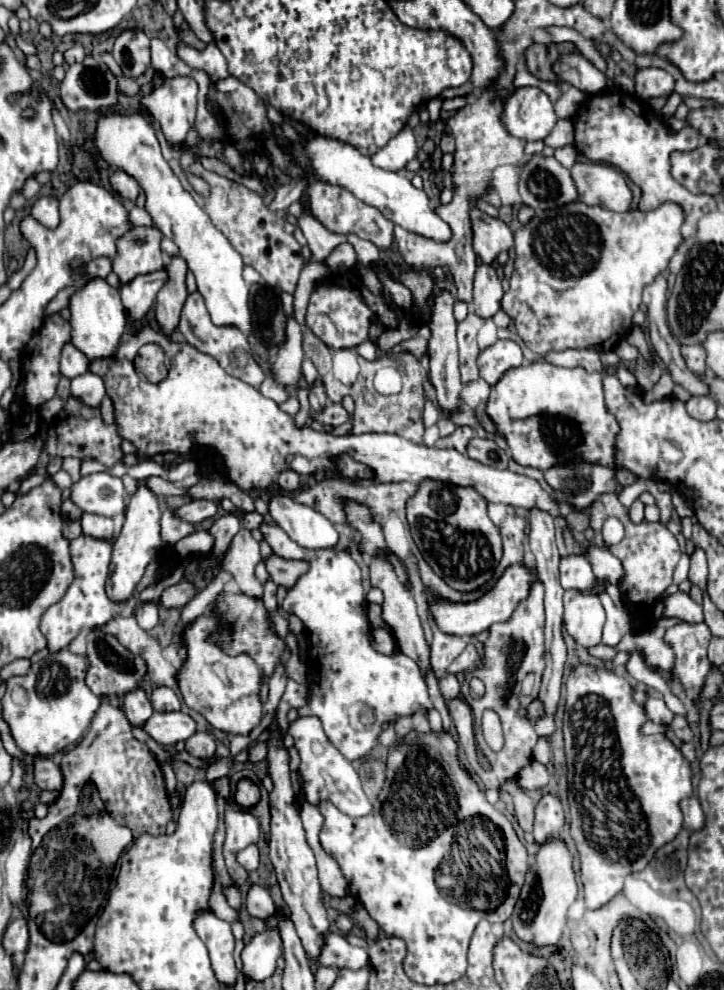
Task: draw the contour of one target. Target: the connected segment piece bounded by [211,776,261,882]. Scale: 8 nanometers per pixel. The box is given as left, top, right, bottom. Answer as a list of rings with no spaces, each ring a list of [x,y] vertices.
[[[223,776],[219,780],[215,780],[211,784],[215,788],[215,792],[225,800],[225,826],[227,826],[227,836],[225,836],[225,844],[223,844],[223,856],[225,856],[225,866],[229,870],[229,874],[239,880],[245,882],[247,880],[247,872],[237,864],[235,854],[249,846],[255,844],[259,840],[261,834],[261,826],[259,820],[249,812],[249,810],[241,810],[235,802],[233,802],[233,794],[231,794],[231,782],[229,776]]]

